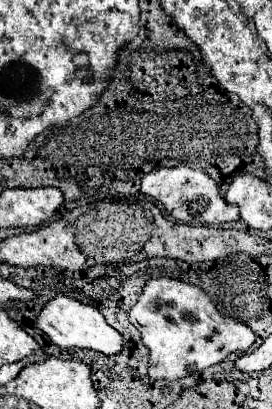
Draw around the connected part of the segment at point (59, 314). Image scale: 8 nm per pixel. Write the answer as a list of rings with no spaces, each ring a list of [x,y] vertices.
[[[58,294],[42,308],[42,312],[38,314],[36,326],[44,334],[48,334],[50,340],[60,348],[86,348],[86,350],[102,352],[106,356],[114,356],[124,348],[122,334],[116,328],[112,328],[110,324],[106,324],[106,320],[98,308],[94,308],[90,304],[82,304],[64,294]]]

